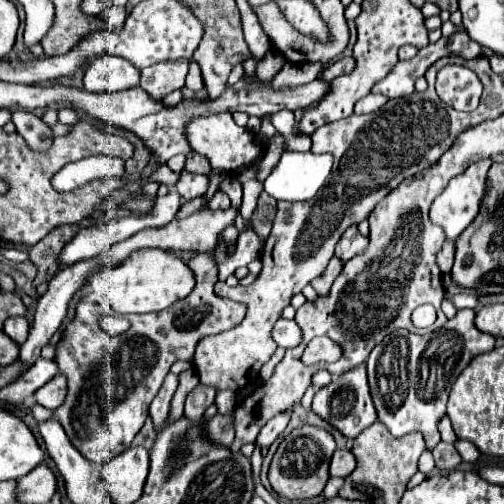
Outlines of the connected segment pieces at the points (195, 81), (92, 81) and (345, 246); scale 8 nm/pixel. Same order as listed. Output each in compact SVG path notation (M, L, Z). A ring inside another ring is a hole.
M191 62L191 68L189 68L189 74L187 74L187 84L185 84L189 90L193 92L201 92L205 88L205 82L201 78L201 70L197 66L197 62Z
M115 54L93 58L85 68L83 86L87 92L119 92L139 86L139 70Z
M349 226L349 228L343 232L341 240L337 242L335 256L341 258L343 262L347 262L347 260L351 260L353 256L363 254L365 250L367 250L367 238L359 234L357 226Z

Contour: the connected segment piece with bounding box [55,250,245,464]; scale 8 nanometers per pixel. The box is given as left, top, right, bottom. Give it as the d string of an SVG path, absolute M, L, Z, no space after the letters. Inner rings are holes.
M213 250L195 254L189 262L189 268L195 272L195 278L197 278L195 290L187 298L183 298L181 302L173 304L169 310L153 312L153 314L127 316L129 322L131 322L131 328L127 330L127 334L121 340L111 340L101 330L99 316L101 314L113 314L113 310L105 300L101 300L95 294L89 294L79 302L75 318L67 324L65 334L63 334L61 342L57 344L55 362L59 364L59 370L67 376L69 394L67 394L63 406L59 406L55 410L55 414L57 414L59 424L65 430L67 438L81 452L81 456L87 458L89 462L105 464L113 456L125 452L131 446L135 434L143 428L145 418L149 416L149 402L157 396L157 392L159 392L169 368L173 366L173 362L189 360L201 338L231 330L233 326L237 326L243 320L243 316L245 316L245 306L243 304L219 298L213 292L213 284L219 280L217 278L219 268L217 268L217 260L215 260Z

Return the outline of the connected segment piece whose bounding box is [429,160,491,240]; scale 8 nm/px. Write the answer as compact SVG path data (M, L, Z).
M479 160L479 162L471 164L463 174L451 178L447 188L433 200L431 210L429 210L429 218L431 218L433 224L443 226L445 236L449 240L455 240L473 222L473 218L477 216L479 204L481 204L481 196L485 192L485 176L487 176L489 166L491 166L491 160Z

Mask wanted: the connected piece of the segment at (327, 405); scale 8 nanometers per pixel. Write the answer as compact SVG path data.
M365 364L341 374L339 378L335 378L331 384L319 388L313 396L313 410L325 418L327 422L331 422L337 430L341 430L343 436L347 438L355 438L359 436L365 428L369 428L375 420L377 420L377 412L369 394L369 384L367 384L367 368Z

